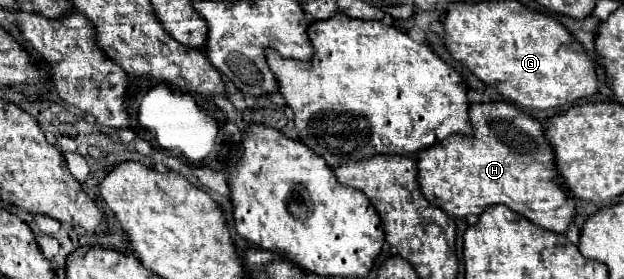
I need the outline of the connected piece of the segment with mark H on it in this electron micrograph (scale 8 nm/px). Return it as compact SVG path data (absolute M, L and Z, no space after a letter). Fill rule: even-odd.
M504 101L474 103L470 105L470 117L474 129L472 137L452 135L442 143L436 143L434 147L418 153L418 181L424 197L430 199L430 203L438 205L442 211L446 211L450 217L482 215L486 207L502 203L512 211L526 215L526 219L538 223L538 227L546 227L554 233L564 233L574 221L576 205L568 199L566 189L558 179L558 171L554 171L554 147L546 139L542 123L526 115L516 105Z

